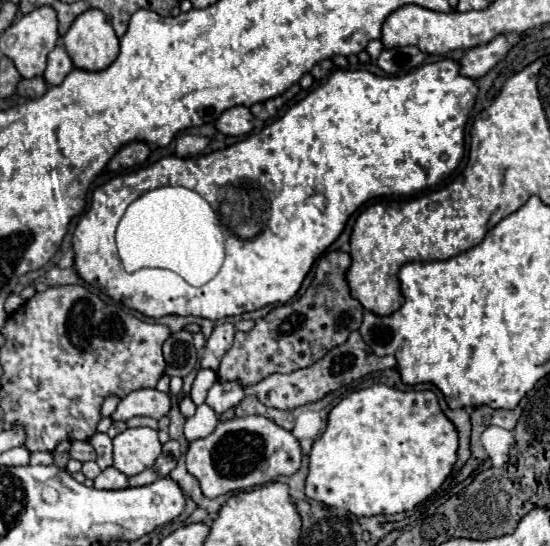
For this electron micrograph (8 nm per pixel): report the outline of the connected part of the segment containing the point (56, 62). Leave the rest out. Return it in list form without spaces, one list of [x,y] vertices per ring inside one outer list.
[[[59,42],[59,44],[55,46],[55,50],[49,54],[49,64],[47,64],[47,68],[45,68],[43,78],[45,78],[45,82],[47,82],[49,86],[57,86],[57,84],[61,84],[61,82],[65,80],[65,76],[67,76],[71,70],[73,70],[73,62],[71,62],[67,50],[63,48],[63,44]]]

